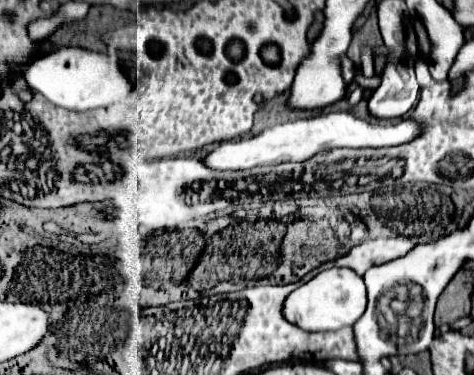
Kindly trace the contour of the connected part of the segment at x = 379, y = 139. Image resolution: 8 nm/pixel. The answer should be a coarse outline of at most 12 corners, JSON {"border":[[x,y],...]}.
{"border":[[327,113],[221,141],[217,171],[307,161],[335,147],[391,147],[419,135],[411,119]]}

